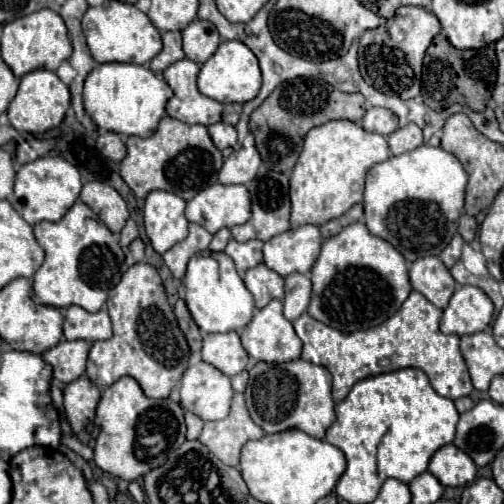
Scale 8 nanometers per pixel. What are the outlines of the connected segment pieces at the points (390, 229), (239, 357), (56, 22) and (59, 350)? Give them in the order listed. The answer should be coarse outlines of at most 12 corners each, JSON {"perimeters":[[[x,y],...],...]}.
{"perimeters":[[[421,145],[369,169],[365,225],[409,263],[439,255],[467,173]],[[239,335],[203,339],[203,361],[225,375],[241,373],[249,355]],[[51,9],[9,21],[1,55],[15,77],[71,57]],[[61,341],[43,353],[53,381],[63,385],[85,373],[89,343]]]}

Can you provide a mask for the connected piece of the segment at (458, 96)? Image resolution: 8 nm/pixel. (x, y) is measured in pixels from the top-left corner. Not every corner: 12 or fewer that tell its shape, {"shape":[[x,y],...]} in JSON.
{"shape":[[443,33],[423,61],[431,109],[483,111],[497,79],[493,45],[455,49]]}

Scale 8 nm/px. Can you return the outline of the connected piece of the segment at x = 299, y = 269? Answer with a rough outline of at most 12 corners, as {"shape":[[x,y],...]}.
{"shape":[[317,225],[289,229],[263,245],[281,277],[309,273],[319,255]]}

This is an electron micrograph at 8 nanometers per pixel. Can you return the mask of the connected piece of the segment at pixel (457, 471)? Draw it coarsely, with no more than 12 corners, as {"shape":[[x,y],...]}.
{"shape":[[449,443],[435,451],[429,471],[441,485],[475,479],[477,465]]}

